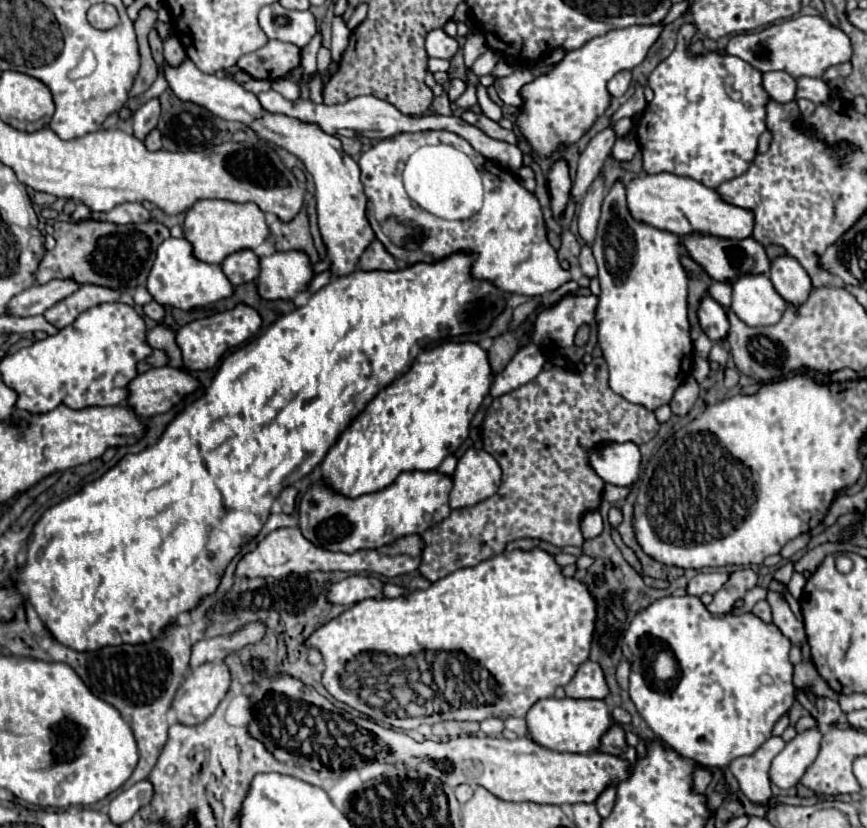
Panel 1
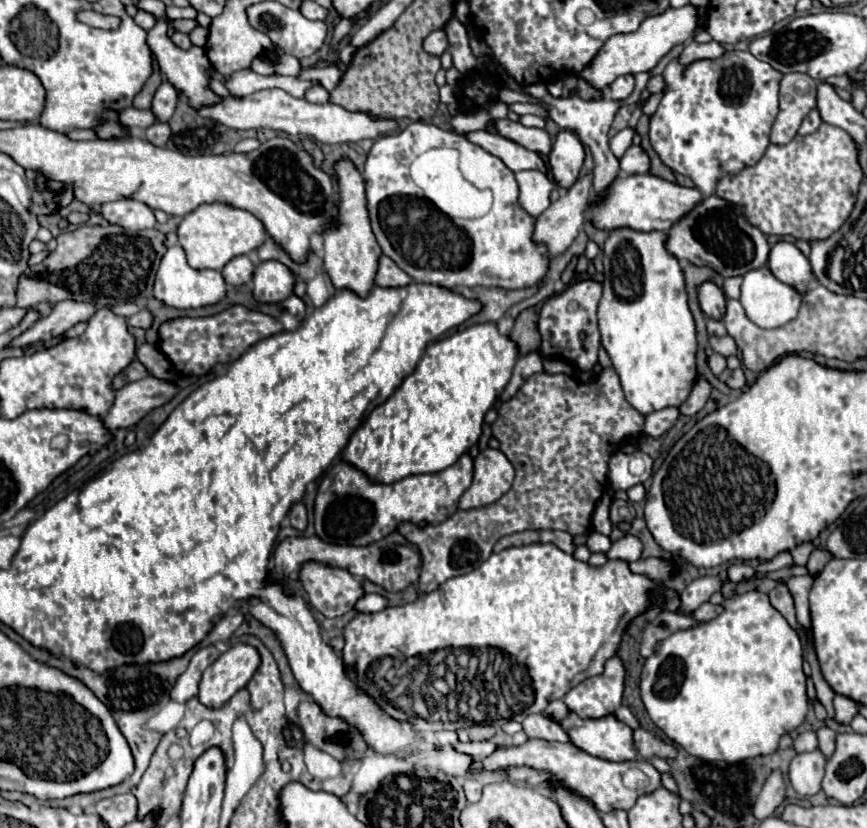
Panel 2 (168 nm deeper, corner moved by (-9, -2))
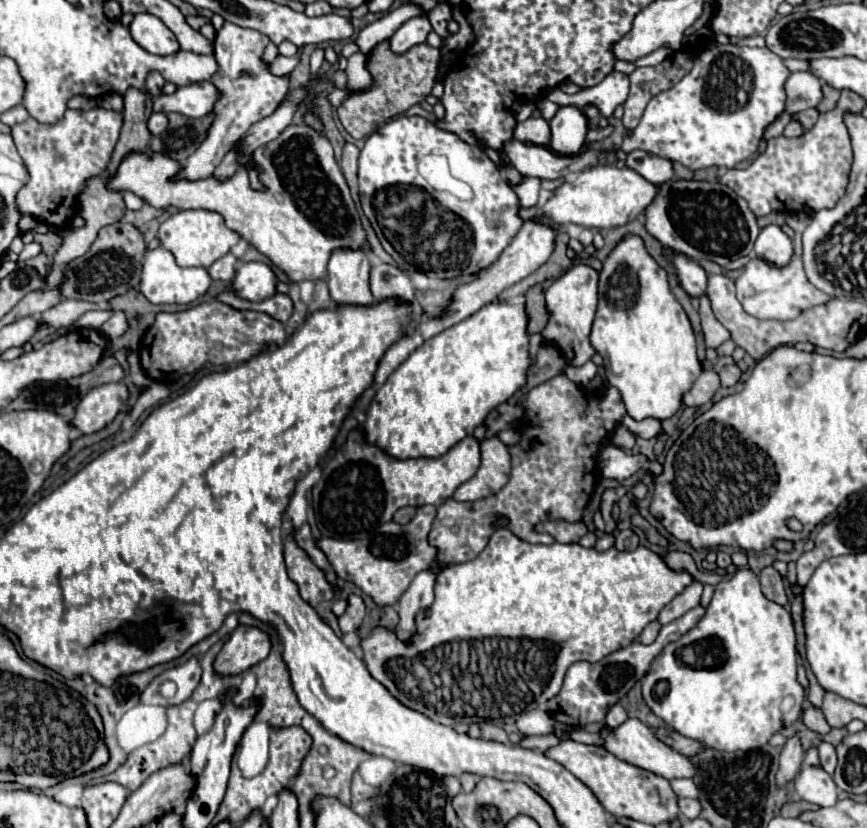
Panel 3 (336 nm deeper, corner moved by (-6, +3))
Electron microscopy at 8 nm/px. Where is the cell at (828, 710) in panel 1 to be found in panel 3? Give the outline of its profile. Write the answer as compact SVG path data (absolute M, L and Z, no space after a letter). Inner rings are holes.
M822 741L818 745L818 757L820 757L820 763L822 763L824 771L828 771L832 775L834 767L836 767L836 751L834 751L834 745L828 743L828 741Z

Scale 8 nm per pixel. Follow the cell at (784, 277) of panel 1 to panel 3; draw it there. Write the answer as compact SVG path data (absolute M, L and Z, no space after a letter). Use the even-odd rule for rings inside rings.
M768 225L760 231L754 253L774 267L786 267L794 255L794 249L790 237L778 225Z

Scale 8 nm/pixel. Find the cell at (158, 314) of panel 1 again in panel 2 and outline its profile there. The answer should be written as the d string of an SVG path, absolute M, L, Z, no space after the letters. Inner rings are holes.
M139 310L137 314L127 318L127 326L131 326L131 328L143 328L145 330L151 326L151 322L153 322L153 316L147 310Z

